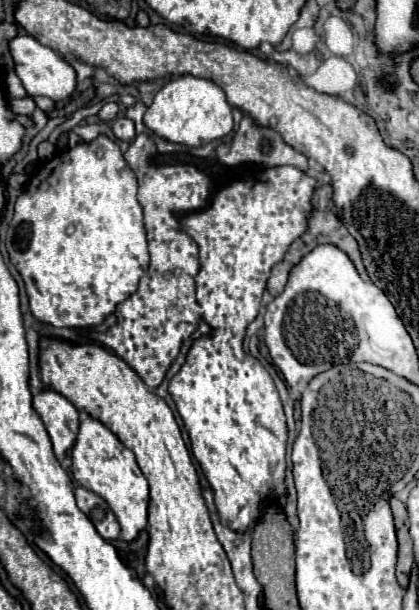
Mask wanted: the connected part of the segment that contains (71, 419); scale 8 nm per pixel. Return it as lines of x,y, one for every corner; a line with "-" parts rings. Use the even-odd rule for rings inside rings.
44,389
34,397
34,409
48,429
56,457
62,461
74,447
78,435
78,409
52,389

